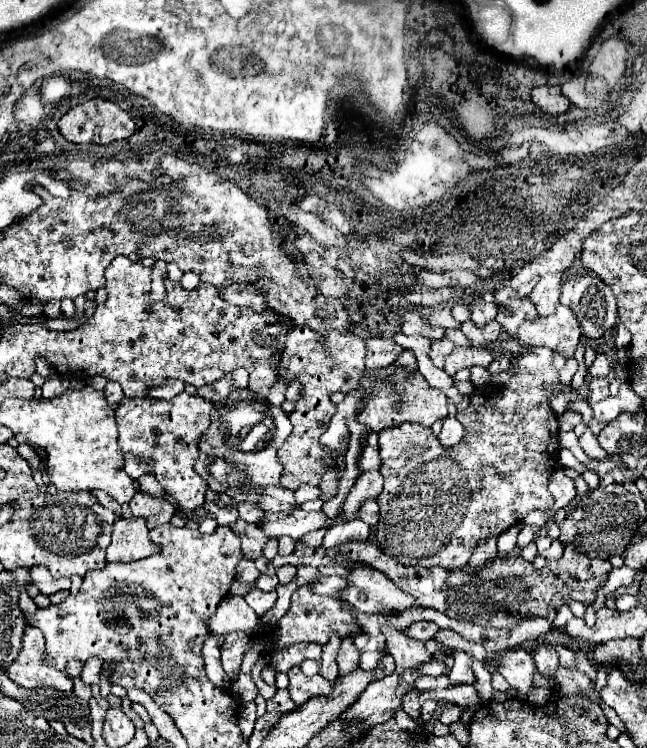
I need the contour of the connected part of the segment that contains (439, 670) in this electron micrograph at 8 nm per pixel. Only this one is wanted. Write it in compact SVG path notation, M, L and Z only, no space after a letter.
M436 658L430 662L424 662L420 666L420 672L426 676L440 676L440 674L444 674L444 670L446 670L446 664L442 660L436 660Z

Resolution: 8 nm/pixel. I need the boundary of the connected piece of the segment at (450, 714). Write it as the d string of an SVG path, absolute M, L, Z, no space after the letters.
M450 702L450 704L446 704L444 712L440 714L440 722L442 722L442 724L446 724L446 726L448 726L448 724L452 724L452 722L456 722L456 720L460 718L460 710L462 710L462 708L460 708L458 704L452 704L452 702Z

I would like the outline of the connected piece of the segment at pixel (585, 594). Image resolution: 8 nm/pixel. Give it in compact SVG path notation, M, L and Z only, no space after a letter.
M348 542L340 546L337 554L348 560L360 560L380 572L384 572L402 592L410 594L420 606L436 608L454 620L470 620L480 626L510 628L524 616L546 616L550 606L560 608L564 598L574 598L584 604L592 604L598 588L604 584L604 574L600 574L602 560L592 562L590 556L576 550L576 546L566 546L564 556L558 562L548 562L544 568L536 570L530 562L522 560L520 554L498 556L490 560L484 568L464 568L464 570L444 570L440 566L402 566L400 562L386 556L376 544L370 542Z

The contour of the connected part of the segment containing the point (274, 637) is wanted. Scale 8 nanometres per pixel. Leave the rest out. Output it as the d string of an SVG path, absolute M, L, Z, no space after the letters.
M310 584L300 586L294 594L292 594L292 604L290 610L278 620L278 626L272 632L264 632L264 648L270 648L272 652L276 652L282 646L288 644L296 644L296 642L316 642L316 644L326 644L332 636L344 638L352 632L360 632L360 626L356 624L356 618L352 616L352 612L348 612L348 602L336 600L332 596L318 596L312 592Z

